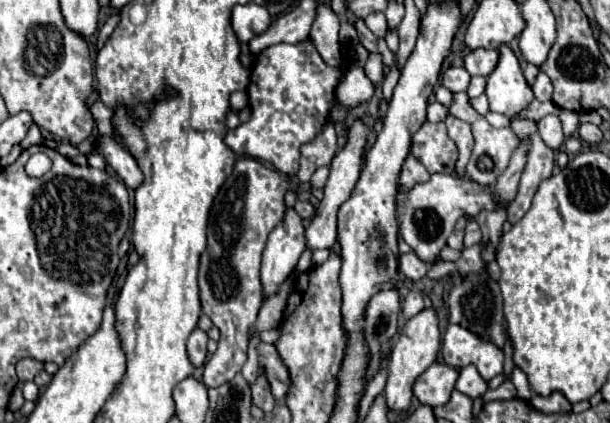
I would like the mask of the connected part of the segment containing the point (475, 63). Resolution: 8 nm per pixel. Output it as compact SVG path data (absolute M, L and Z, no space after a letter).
M475 49L475 51L469 51L463 57L463 63L465 63L465 69L471 75L487 77L495 69L497 59L499 59L499 51L497 49Z

